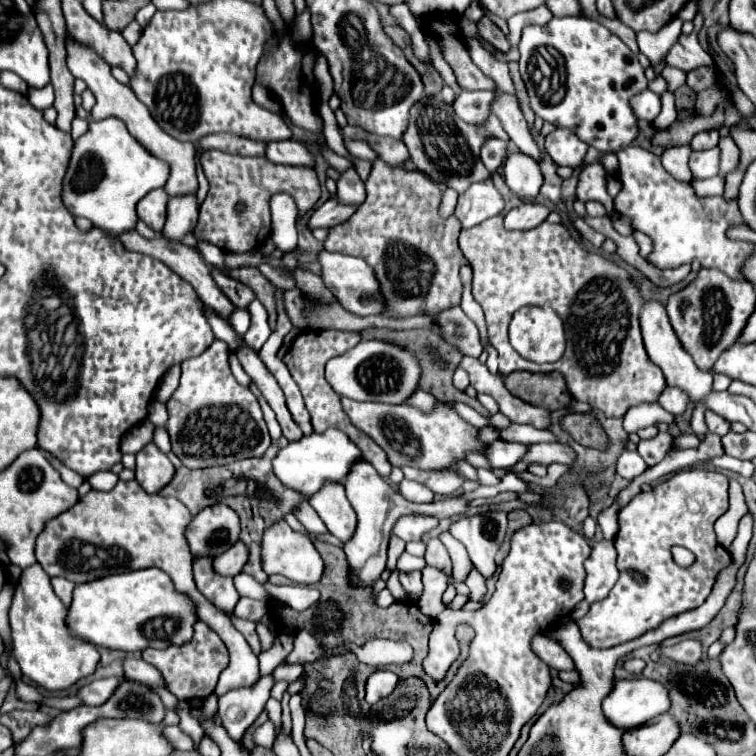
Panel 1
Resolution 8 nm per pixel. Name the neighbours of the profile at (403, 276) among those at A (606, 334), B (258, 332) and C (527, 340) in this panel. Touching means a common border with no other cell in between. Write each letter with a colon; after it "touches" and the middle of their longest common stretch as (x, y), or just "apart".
A: touches (460, 247)
B: apart
C: apart

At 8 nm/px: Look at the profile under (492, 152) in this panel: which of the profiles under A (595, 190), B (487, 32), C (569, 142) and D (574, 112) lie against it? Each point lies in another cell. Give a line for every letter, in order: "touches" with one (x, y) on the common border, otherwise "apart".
A: apart
B: apart
C: apart
D: apart

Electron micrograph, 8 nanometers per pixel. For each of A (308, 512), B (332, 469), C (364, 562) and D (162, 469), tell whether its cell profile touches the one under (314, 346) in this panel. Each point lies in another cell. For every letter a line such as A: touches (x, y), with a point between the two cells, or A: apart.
A: apart
B: touches (344, 434)
C: touches (374, 468)
D: apart

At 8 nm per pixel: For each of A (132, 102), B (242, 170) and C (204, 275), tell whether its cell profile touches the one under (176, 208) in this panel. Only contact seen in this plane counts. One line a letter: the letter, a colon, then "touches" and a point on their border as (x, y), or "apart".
A: touches (182, 194)
B: touches (197, 219)
C: touches (168, 239)

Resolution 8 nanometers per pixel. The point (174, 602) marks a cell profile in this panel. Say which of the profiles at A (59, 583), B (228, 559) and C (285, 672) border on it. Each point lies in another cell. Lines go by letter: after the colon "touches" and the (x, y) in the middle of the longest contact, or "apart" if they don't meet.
A: touches (71, 595)
B: apart
C: apart

